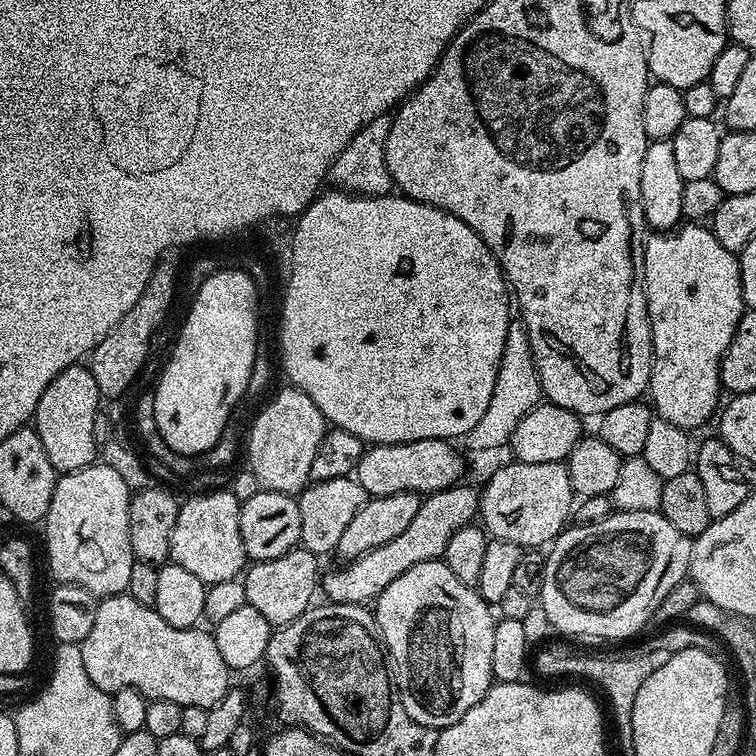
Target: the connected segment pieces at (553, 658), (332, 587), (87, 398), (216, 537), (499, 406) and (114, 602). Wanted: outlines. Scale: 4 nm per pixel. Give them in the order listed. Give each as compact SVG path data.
M552 644L544 648L540 653L535 653L534 668L537 668L544 676L585 676L593 680L602 691L608 695L612 703L612 716L616 724L616 732L620 735L620 744L624 750L631 749L632 739L635 736L635 728L632 724L634 706L638 698L638 690L642 690L642 682L658 670L658 666L666 666L664 652L652 652L652 656L640 656L633 651L628 656L587 656L584 652L575 652L564 644Z
M455 486L425 495L420 502L418 514L414 514L410 526L398 534L398 538L390 538L382 546L359 556L357 560L347 561L344 568L336 568L333 572L325 571L322 576L322 592L333 604L362 604L375 601L376 597L394 582L394 578L402 578L410 566L418 566L418 562L430 562L443 557L450 538L458 530L473 523L480 511L480 492L475 487L462 488Z
M83 363L71 364L42 394L36 407L34 427L38 438L42 438L42 447L46 450L46 458L50 458L50 466L58 474L77 472L89 468L97 459L98 447L95 434L98 431L96 415L100 412L102 397L98 390L98 382L94 382L91 367Z
M232 491L204 492L181 503L178 522L174 522L174 534L170 538L168 555L171 563L190 570L190 574L202 578L205 586L218 582L230 582L245 571L246 557L240 529L241 501Z
M513 318L508 324L506 347L503 351L502 362L499 363L493 397L490 398L490 404L482 414L481 421L467 435L476 436L476 444L479 448L502 446L509 443L504 436L511 440L518 423L539 404L541 398L538 369L531 350L527 322L524 318Z
M129 594L105 596L97 603L94 614L94 626L90 634L81 642L82 666L86 666L86 674L90 674L90 682L98 686L98 690L115 694L124 688L133 688L148 700L165 700L178 702L181 708L198 706L210 709L228 693L230 687L230 669L222 662L222 654L218 654L218 642L211 631L200 632L199 627L175 628L156 613L155 607L148 607L135 601Z

